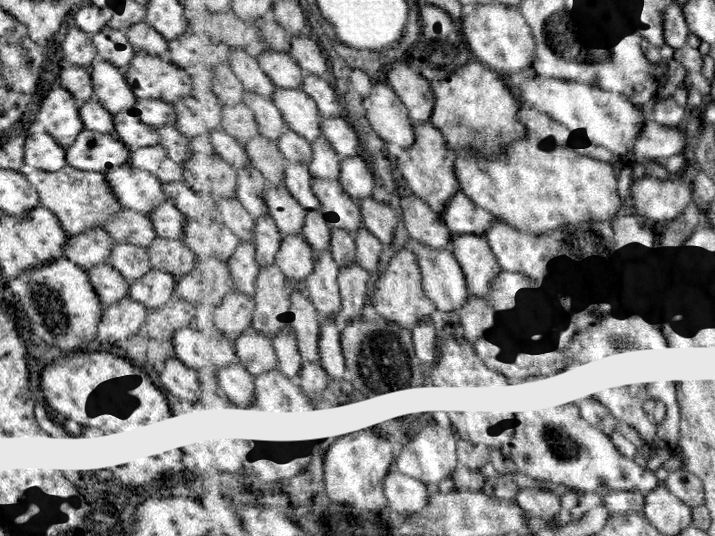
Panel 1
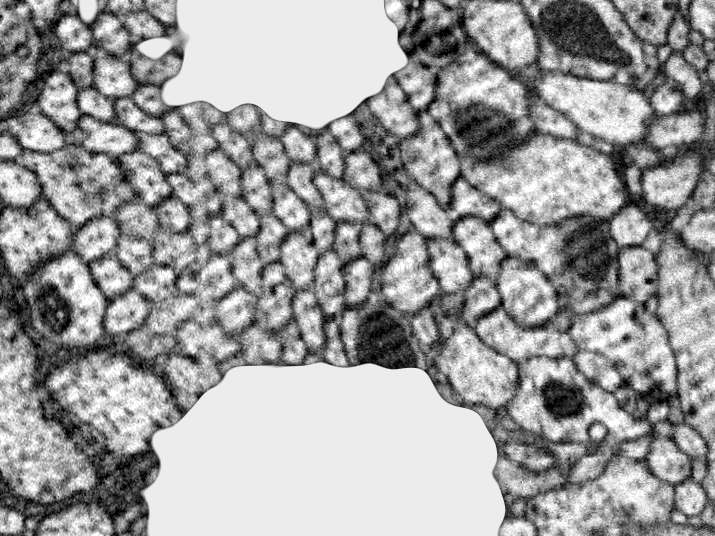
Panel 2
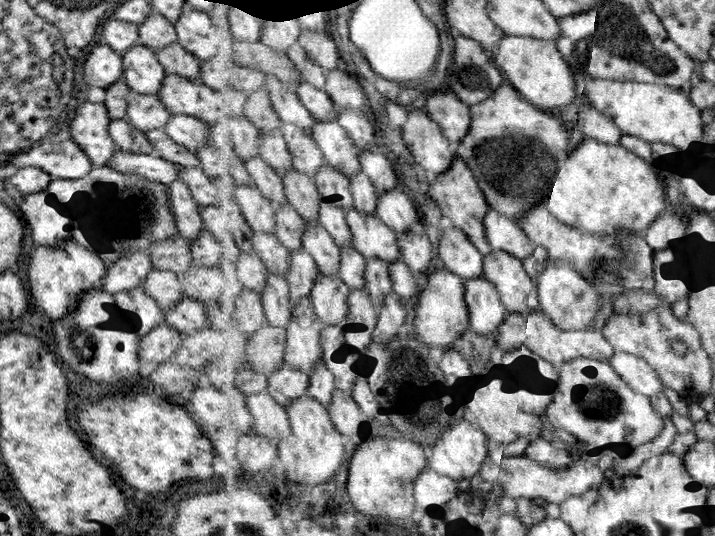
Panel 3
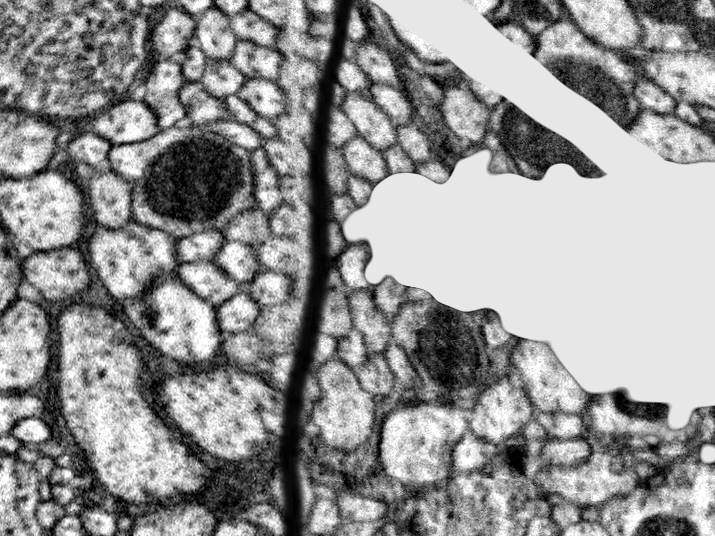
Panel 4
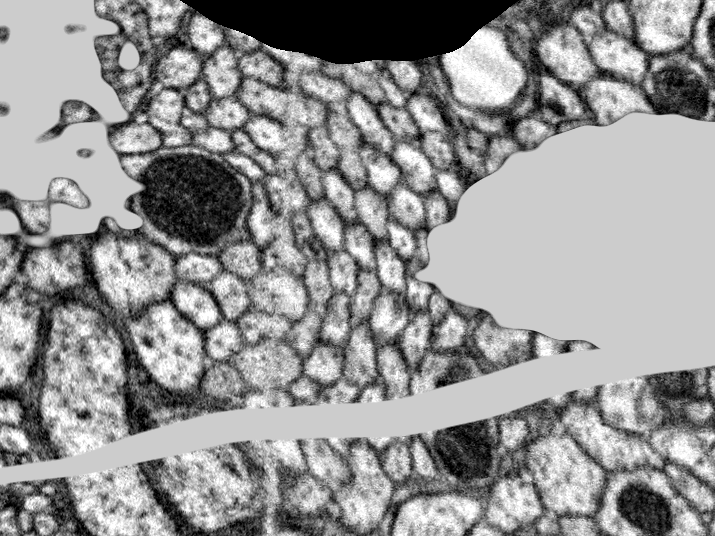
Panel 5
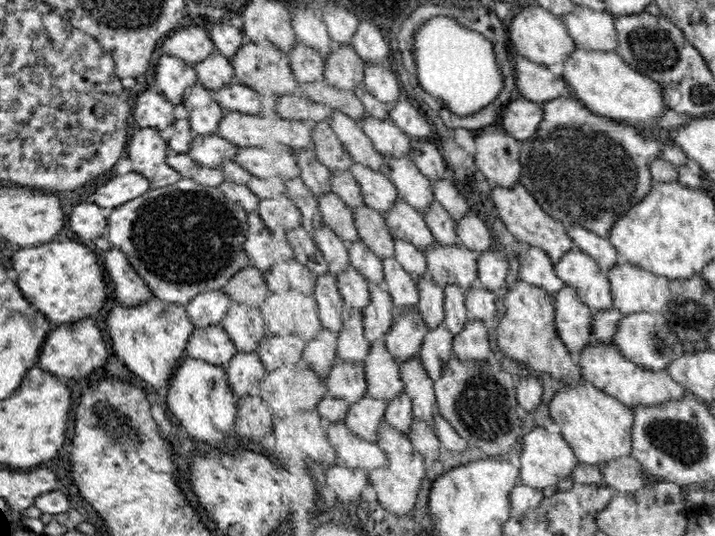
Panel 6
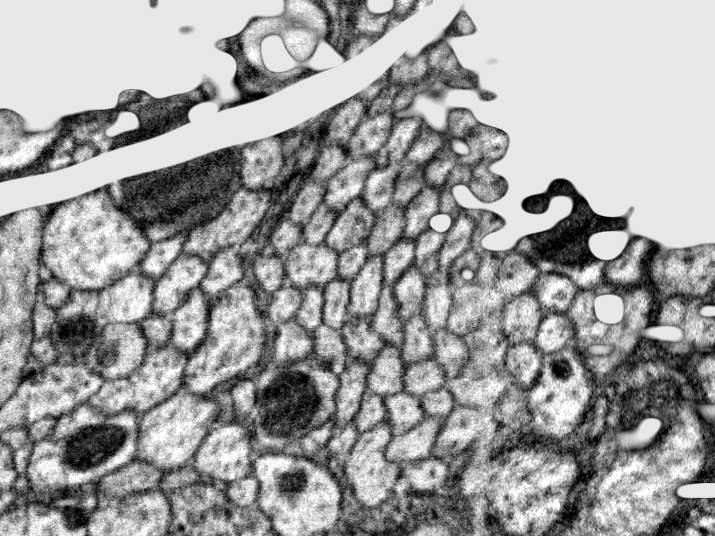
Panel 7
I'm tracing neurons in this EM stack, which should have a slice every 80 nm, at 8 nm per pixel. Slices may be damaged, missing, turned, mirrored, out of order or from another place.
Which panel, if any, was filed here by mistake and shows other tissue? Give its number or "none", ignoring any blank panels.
none

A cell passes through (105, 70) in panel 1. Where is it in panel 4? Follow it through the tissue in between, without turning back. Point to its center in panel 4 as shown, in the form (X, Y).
(221, 78)

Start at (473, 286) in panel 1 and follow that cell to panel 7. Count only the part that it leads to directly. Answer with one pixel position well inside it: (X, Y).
(168, 293)

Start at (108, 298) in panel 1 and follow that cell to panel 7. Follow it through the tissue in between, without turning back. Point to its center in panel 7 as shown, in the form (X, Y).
(555, 332)

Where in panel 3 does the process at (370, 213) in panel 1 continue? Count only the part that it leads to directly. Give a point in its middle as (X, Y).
(417, 251)

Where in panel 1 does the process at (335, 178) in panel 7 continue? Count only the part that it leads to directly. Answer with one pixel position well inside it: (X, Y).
(302, 115)

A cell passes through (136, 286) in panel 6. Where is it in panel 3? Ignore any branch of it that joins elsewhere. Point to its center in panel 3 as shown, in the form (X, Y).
(50, 224)

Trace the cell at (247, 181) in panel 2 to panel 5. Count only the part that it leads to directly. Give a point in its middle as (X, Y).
(358, 241)

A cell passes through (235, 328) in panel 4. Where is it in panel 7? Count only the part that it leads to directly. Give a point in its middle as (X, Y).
(525, 361)

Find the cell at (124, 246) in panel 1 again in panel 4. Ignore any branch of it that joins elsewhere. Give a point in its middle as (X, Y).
(237, 260)

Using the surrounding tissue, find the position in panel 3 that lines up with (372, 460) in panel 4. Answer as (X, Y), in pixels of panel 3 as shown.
(344, 502)

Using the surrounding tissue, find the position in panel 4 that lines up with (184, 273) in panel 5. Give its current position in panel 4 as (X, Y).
(195, 259)

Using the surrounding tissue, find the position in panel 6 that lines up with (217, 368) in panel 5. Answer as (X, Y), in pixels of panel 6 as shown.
(236, 398)

